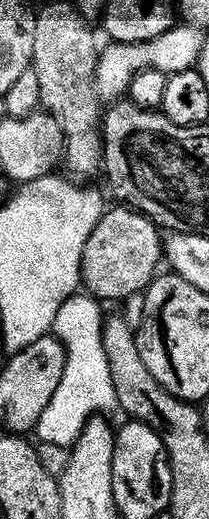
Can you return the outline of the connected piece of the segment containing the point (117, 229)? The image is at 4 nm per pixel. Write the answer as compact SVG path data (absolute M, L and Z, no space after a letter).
M116 204L113 210L112 207L105 209L98 224L95 224L94 230L86 239L81 256L80 281L83 289L97 300L105 300L104 298L128 300L132 295L148 289L158 273L156 265L159 262L162 262L162 234L156 223L127 204Z

